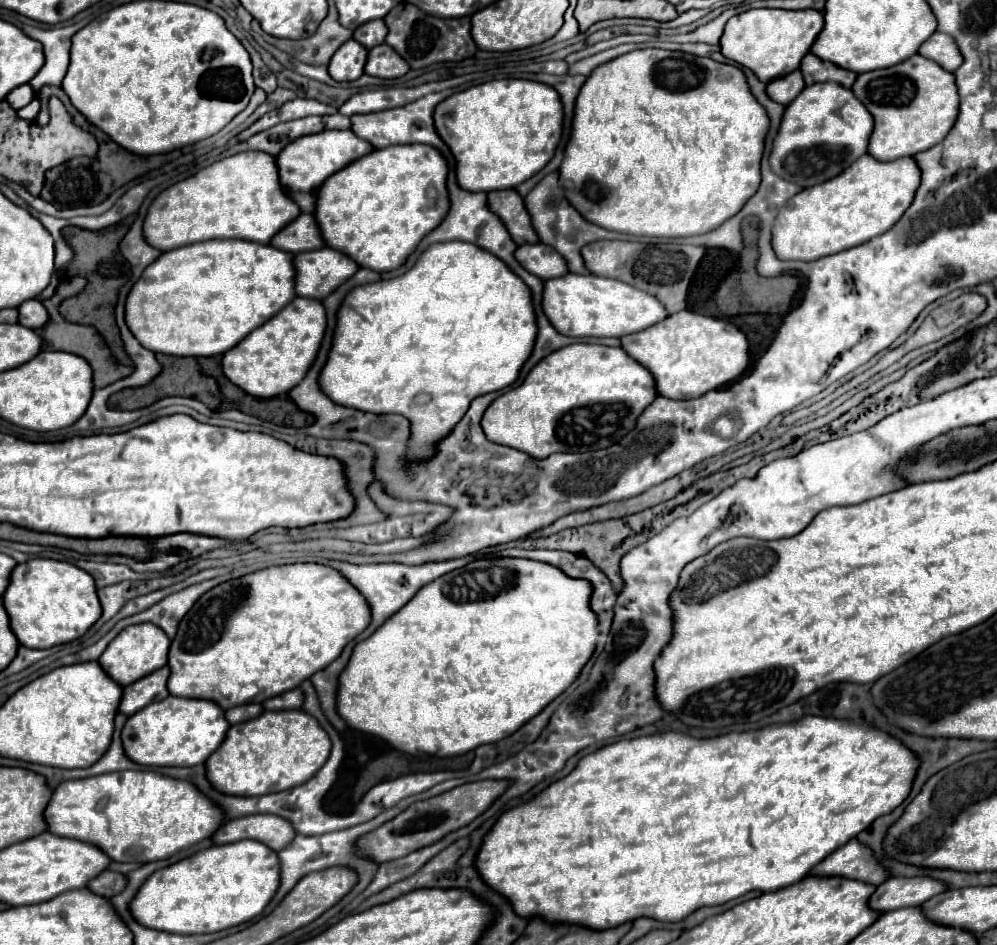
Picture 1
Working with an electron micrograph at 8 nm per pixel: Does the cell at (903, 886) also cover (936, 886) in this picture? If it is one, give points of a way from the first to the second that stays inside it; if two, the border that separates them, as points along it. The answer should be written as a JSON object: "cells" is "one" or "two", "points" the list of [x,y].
{"cells":"one","points":[[920,889]]}

